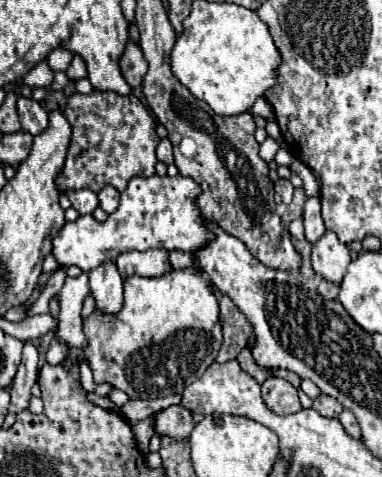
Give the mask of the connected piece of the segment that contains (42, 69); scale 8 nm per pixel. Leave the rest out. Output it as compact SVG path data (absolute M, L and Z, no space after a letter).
M43 61L39 63L37 67L33 67L25 77L23 77L23 83L37 89L37 87L49 87L53 81L53 71L49 69L49 65Z

